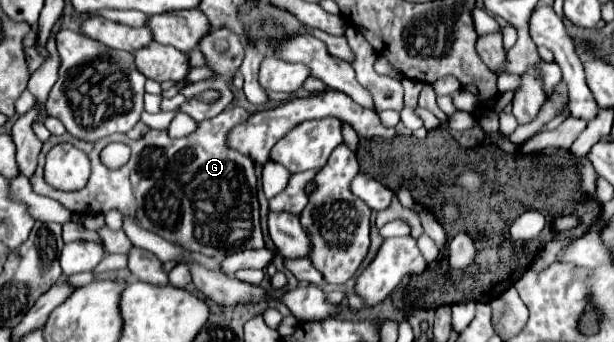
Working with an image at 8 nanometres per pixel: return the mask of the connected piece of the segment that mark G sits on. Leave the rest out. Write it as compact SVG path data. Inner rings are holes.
M231 107L219 113L215 119L199 123L199 129L187 137L171 139L167 131L151 129L143 139L131 141L125 135L111 135L99 143L83 143L81 139L71 137L69 133L61 137L51 137L43 143L39 167L31 177L35 193L59 201L65 209L73 213L107 213L117 207L121 213L133 213L137 223L161 235L165 241L179 245L193 253L215 253L215 249L261 249L263 235L259 227L259 203L257 203L257 177L255 163L249 155L229 147L229 133L249 119L249 111L243 107ZM121 141L131 147L131 159L119 167L109 169L103 165L99 153L109 143ZM59 143L71 143L77 149L85 151L91 161L91 179L89 185L81 191L59 191L51 187L43 177L43 159L51 147ZM107 177L127 177L135 195L135 205L131 211L131 199L113 197L113 189L107 203Z

